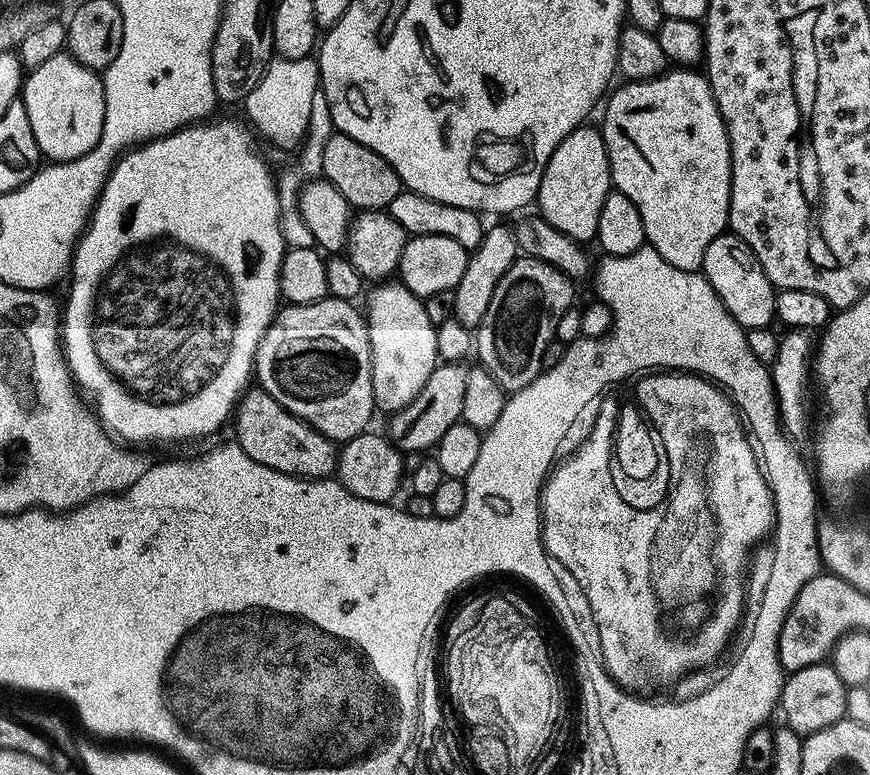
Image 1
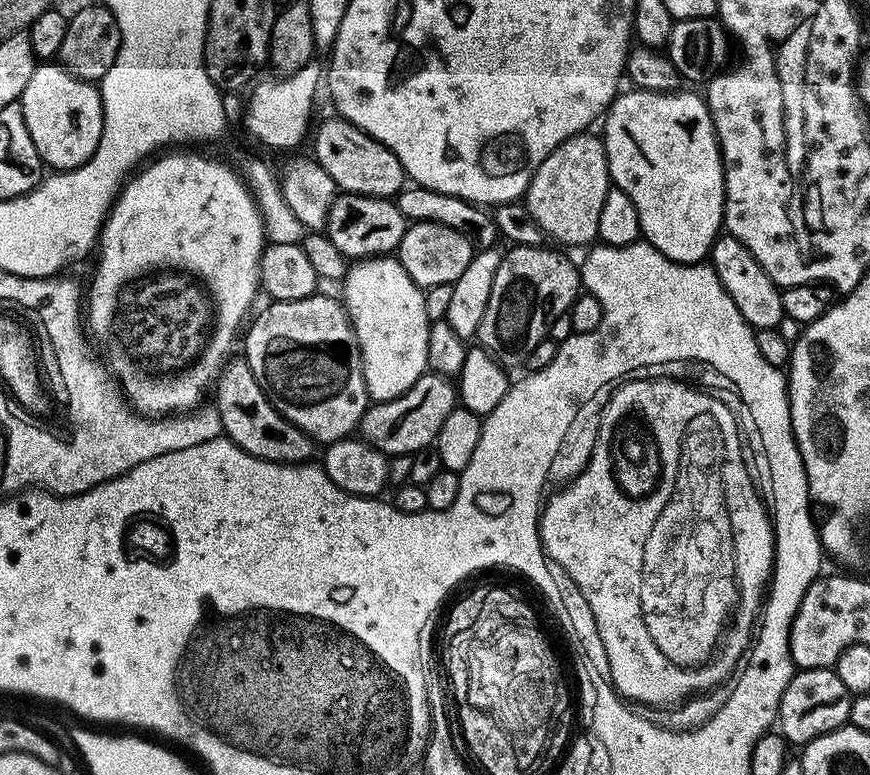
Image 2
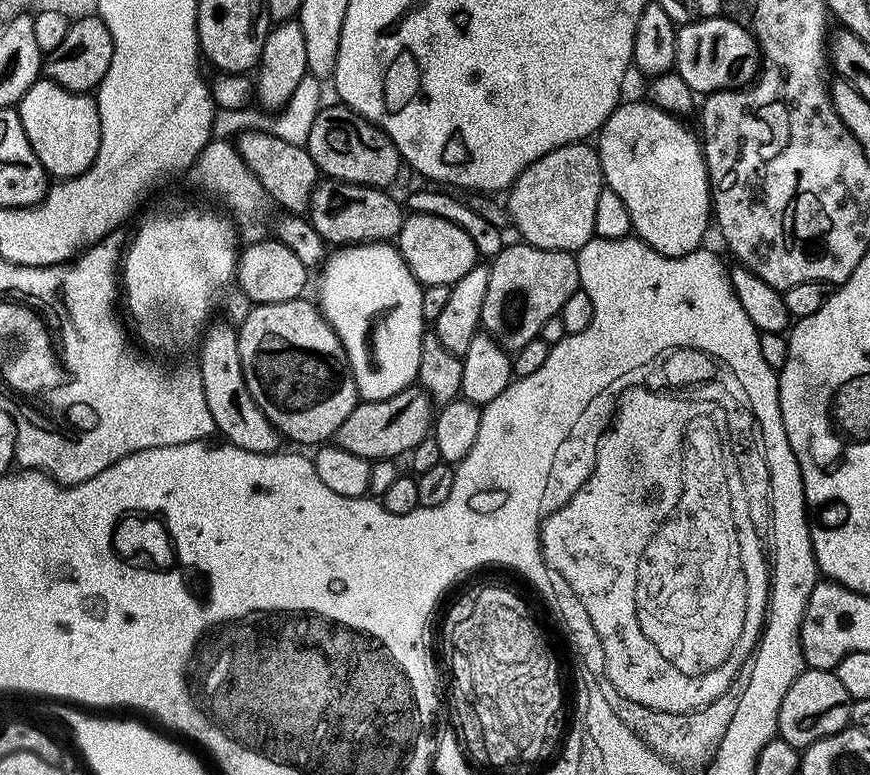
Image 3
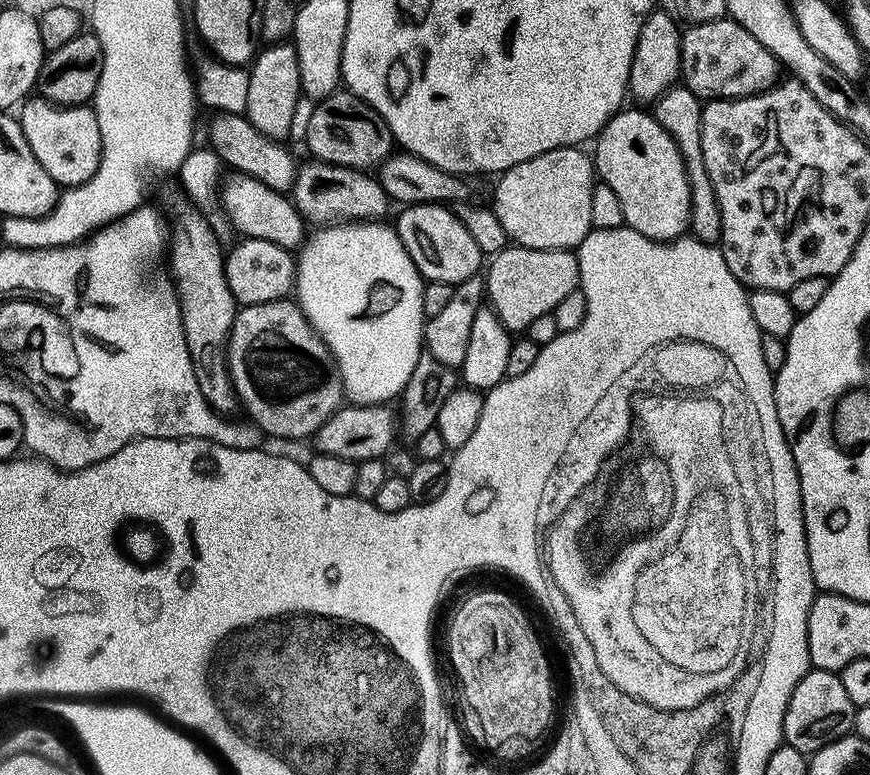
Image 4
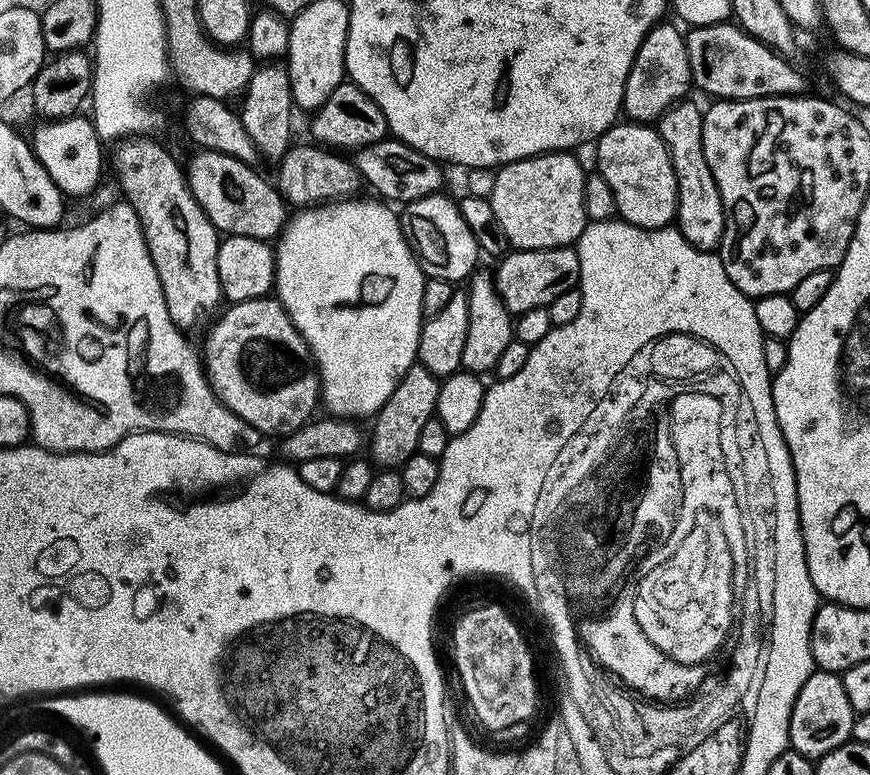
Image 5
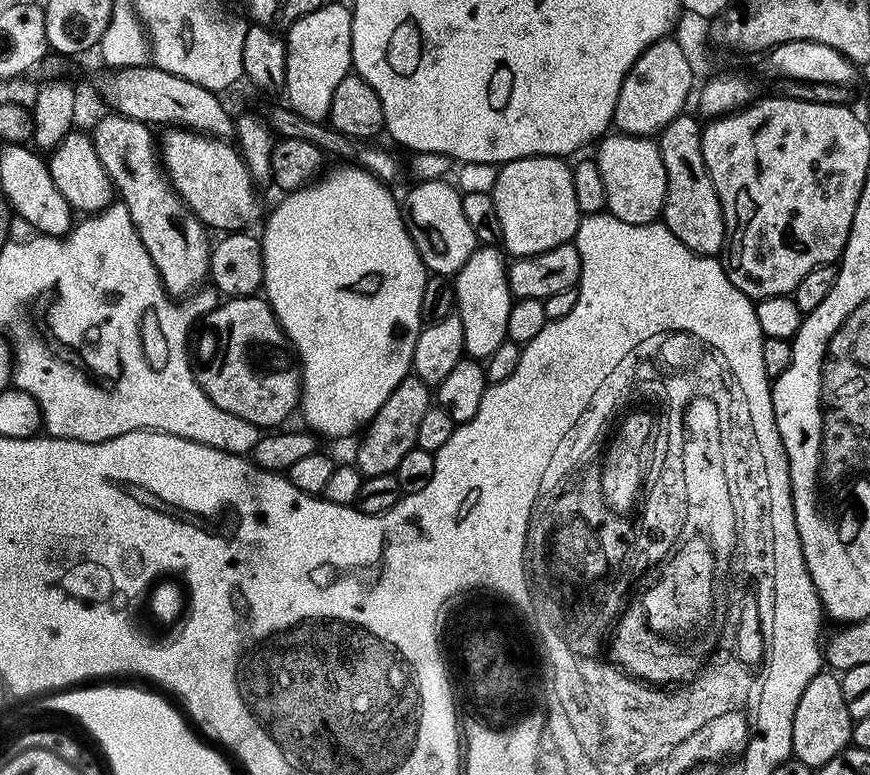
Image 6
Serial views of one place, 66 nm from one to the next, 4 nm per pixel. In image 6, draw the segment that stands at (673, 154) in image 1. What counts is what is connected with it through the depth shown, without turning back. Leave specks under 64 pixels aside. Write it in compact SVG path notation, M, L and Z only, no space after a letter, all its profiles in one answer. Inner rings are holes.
M605 135L594 153L598 170L602 170L602 182L606 182L607 211L622 222L655 224L664 211L668 189L660 145L647 136L612 135Z

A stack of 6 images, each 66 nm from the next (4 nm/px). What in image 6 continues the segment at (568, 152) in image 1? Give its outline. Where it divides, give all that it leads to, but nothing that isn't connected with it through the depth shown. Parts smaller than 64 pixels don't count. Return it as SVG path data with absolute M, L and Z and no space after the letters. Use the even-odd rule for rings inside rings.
M527 156L499 165L491 194L498 210L498 222L502 222L502 248L509 257L542 254L554 250L554 246L575 241L582 213L568 163L559 156Z

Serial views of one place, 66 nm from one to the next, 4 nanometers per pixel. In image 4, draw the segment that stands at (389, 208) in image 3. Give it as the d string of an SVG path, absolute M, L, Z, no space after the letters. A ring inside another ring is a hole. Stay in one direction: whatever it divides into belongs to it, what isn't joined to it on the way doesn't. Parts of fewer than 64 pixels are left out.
M309 159L309 164L301 163L296 169L296 183L290 189L290 199L305 221L312 226L331 226L345 222L376 222L388 212L390 199L375 175L358 168L347 168L337 164L327 164L321 160Z

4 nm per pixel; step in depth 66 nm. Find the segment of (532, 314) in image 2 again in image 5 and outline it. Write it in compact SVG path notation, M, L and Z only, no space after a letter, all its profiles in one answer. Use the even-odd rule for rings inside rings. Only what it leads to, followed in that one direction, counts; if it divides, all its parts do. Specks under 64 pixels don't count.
M575 247L543 248L526 250L518 248L499 257L497 268L494 268L496 289L506 306L506 310L519 314L535 308L547 308L558 294L577 287L580 282L580 259Z

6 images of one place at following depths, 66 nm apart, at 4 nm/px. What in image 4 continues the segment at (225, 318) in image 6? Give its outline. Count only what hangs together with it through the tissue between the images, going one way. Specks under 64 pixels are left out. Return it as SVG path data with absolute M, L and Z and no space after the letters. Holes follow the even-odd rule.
M291 299L275 300L274 302L262 302L261 304L245 304L239 309L232 323L232 333L228 335L228 373L232 379L232 385L240 399L243 411L248 411L247 419L260 429L265 437L277 436L280 440L304 440L315 437L316 431L345 403L344 385L340 383L340 372L336 368L336 360L332 351L324 345L324 339L308 325L300 305Z

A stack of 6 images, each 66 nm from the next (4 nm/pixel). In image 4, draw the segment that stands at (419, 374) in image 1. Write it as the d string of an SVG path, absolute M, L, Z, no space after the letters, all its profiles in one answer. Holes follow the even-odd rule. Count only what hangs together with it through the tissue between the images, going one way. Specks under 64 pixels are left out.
M345 222L321 227L313 231L304 241L295 257L296 274L294 277L294 300L304 312L308 325L324 339L324 345L332 351L336 360L336 368L340 372L340 383L344 385L345 397L354 404L388 404L395 401L403 393L406 382L410 382L410 374L414 374L414 366L422 355L424 343L424 307L422 294L426 283L419 270L414 266L406 246L398 238L395 227L388 222Z

